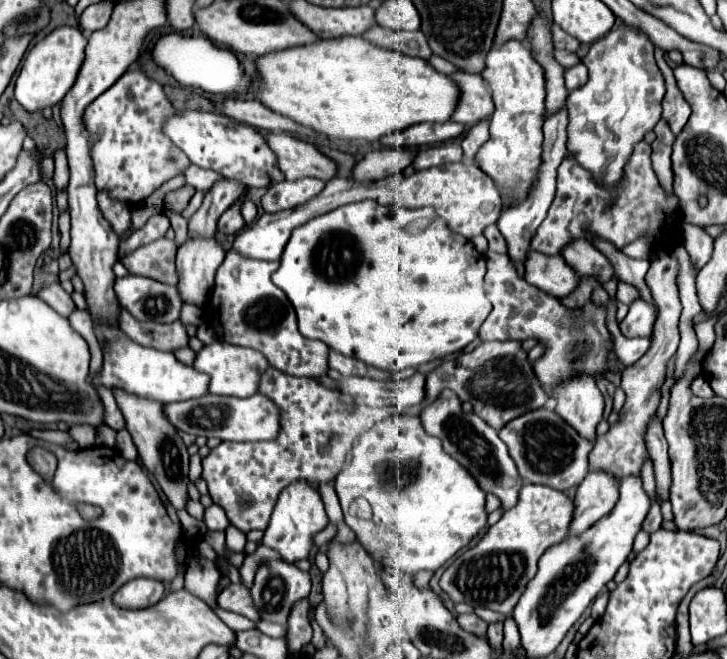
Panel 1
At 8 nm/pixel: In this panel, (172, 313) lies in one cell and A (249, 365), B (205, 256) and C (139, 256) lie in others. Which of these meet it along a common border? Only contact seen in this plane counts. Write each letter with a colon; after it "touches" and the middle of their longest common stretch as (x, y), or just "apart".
A: apart
B: touches (180, 294)
C: touches (153, 278)

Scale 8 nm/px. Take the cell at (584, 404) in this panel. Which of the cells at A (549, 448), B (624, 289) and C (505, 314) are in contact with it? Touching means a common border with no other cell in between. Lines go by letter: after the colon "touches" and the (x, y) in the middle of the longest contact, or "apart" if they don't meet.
A: touches (571, 426)
B: apart
C: touches (572, 379)

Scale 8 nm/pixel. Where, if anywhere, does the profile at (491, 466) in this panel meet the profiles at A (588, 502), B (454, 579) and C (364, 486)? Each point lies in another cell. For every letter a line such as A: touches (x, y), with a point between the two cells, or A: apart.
A: apart
B: touches (517, 500)
C: touches (451, 456)

